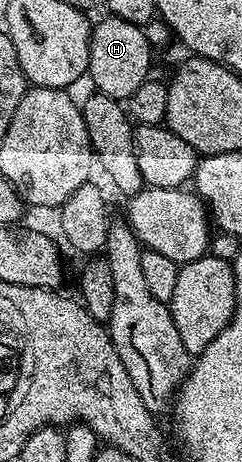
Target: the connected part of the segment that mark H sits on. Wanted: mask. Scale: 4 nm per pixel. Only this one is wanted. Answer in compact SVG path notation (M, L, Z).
M103 16L99 22L93 23L90 31L90 68L88 78L94 81L93 89L104 96L112 96L125 100L140 88L140 84L148 81L146 74L150 70L150 53L152 47L146 39L143 27L128 24L128 20L120 20Z

